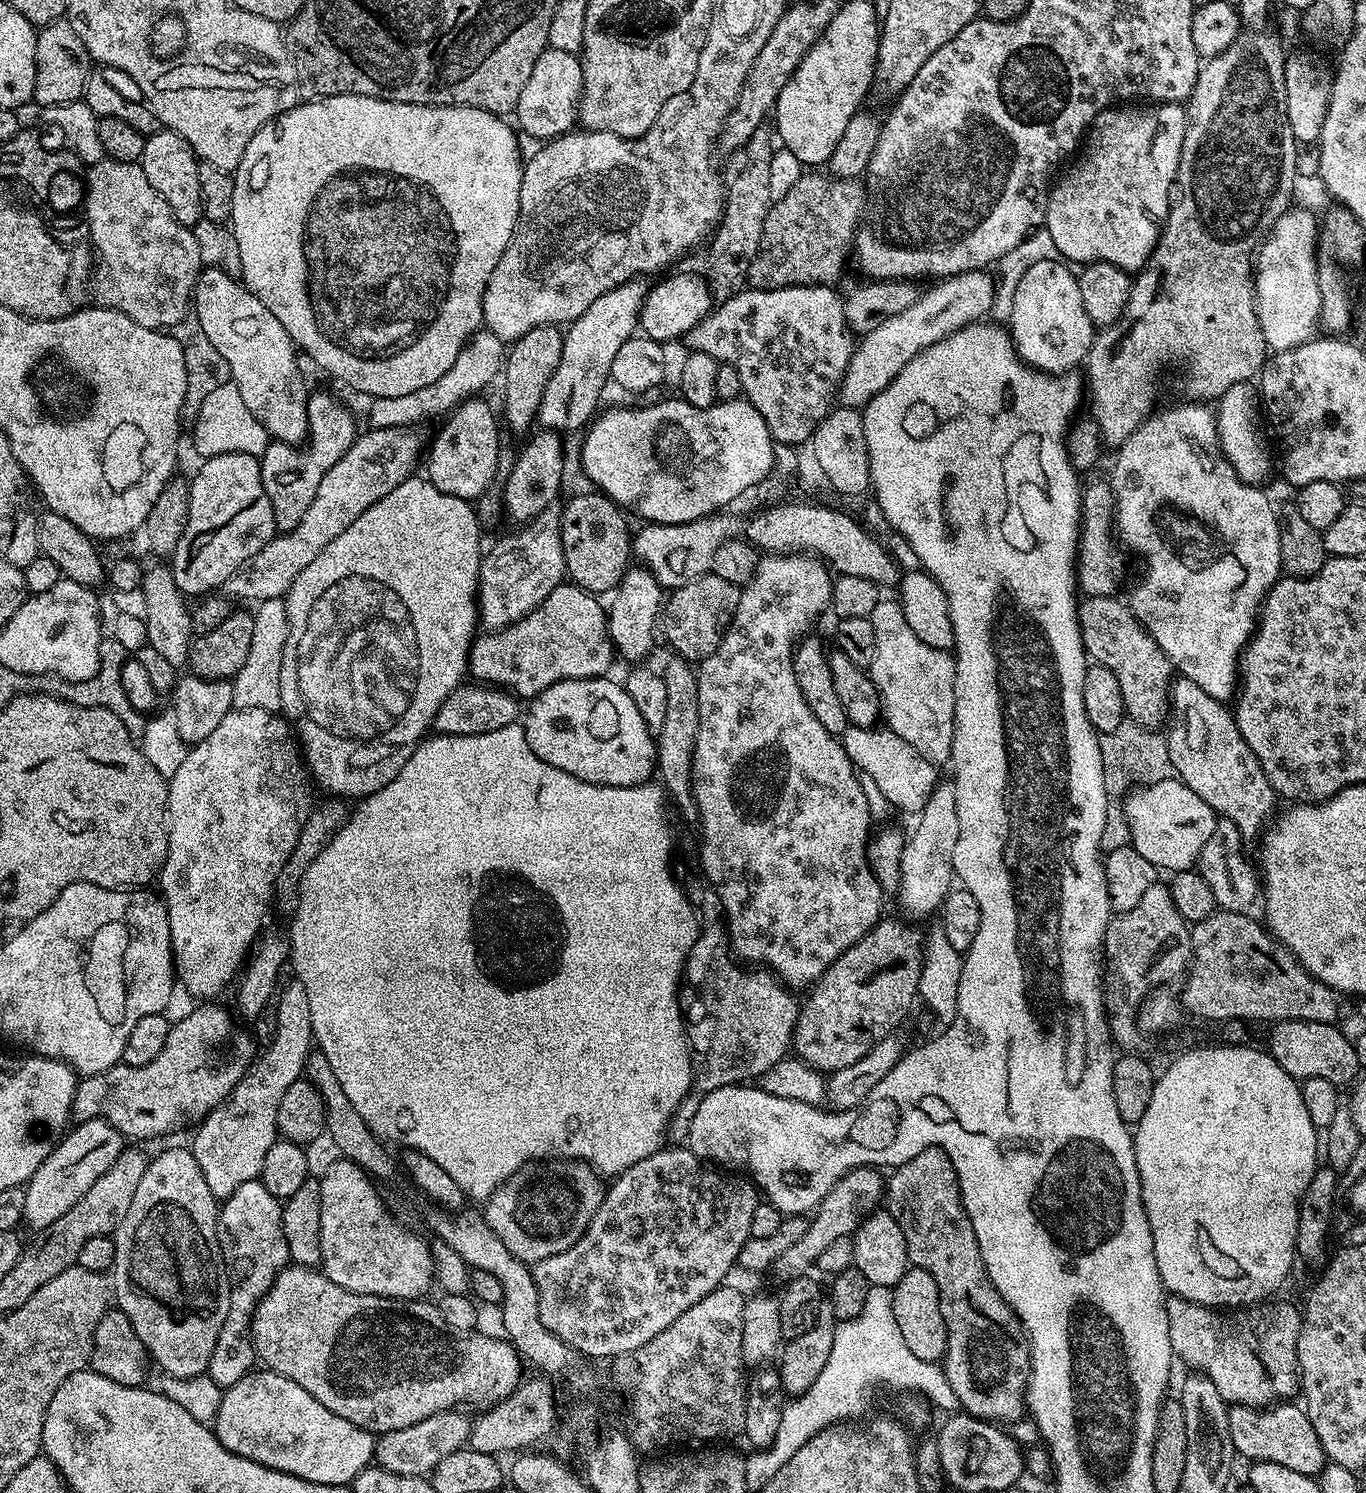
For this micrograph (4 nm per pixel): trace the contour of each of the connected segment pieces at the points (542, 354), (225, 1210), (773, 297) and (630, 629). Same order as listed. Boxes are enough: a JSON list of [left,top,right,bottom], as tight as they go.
[[502,324,564,433],[206,1178,290,1389],[682,284,854,445],[607,566,666,662]]

